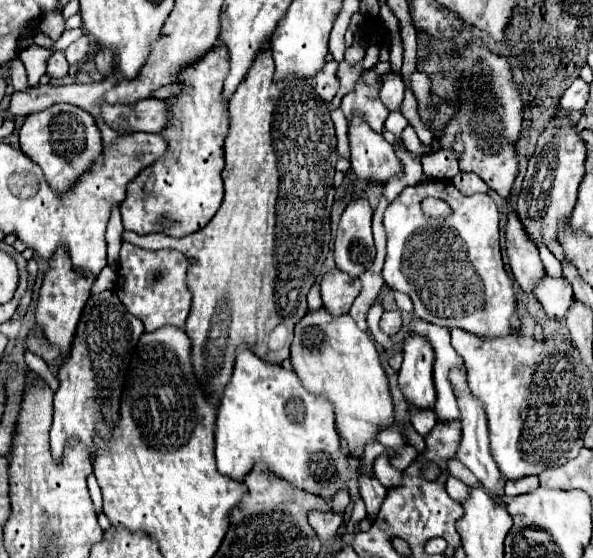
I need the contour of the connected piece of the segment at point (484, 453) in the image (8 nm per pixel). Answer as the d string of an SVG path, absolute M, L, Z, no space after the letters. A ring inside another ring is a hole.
M453 371L451 379L459 391L459 411L461 411L461 425L463 425L463 435L461 435L461 445L457 449L457 459L471 469L471 473L489 489L495 491L495 495L499 495L501 499L505 497L503 487L501 487L501 475L499 469L495 467L495 461L491 459L489 453L489 439L487 439L487 417L483 407L479 407L479 401L471 395L469 387L467 387L467 377L463 371Z

